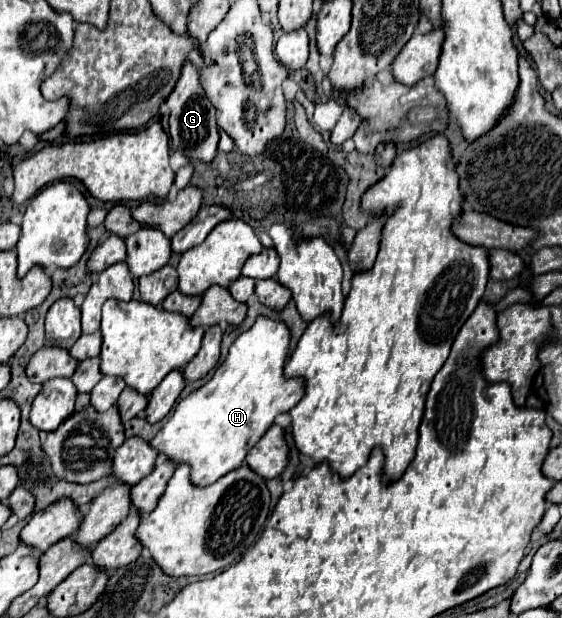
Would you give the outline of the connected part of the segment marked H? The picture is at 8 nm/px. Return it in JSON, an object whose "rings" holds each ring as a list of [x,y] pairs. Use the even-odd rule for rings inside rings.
{"rings":[[[258,317],[254,327],[232,343],[226,361],[212,379],[176,405],[150,447],[172,463],[190,465],[190,483],[198,487],[212,485],[222,475],[238,469],[244,463],[246,449],[258,443],[258,437],[274,423],[276,415],[290,411],[302,399],[302,381],[284,377],[288,345],[286,325]]]}

